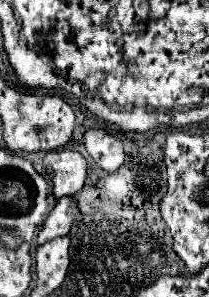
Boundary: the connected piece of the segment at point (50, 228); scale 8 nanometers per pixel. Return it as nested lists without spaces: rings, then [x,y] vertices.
[[[61,198],[57,200],[57,206],[49,212],[47,220],[41,226],[39,232],[39,244],[43,244],[45,240],[53,240],[57,236],[65,236],[75,220],[77,214],[77,206],[73,202],[73,198]]]

